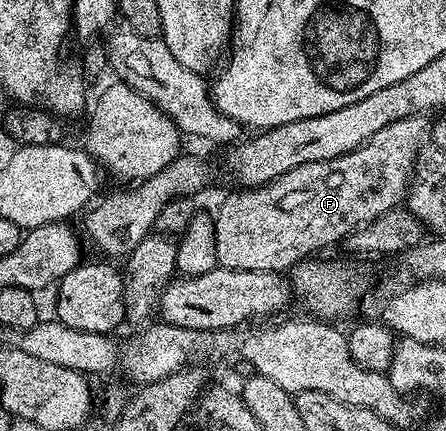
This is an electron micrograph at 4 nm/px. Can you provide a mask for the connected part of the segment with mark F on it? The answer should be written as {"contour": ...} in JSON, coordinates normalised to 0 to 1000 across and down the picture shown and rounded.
{"contour":[[[953,267],[917,269],[915,274],[897,274],[888,283],[879,283],[879,292],[861,292],[861,302],[843,302],[843,311],[834,311],[834,320],[823,325],[818,334],[809,334],[798,348],[789,348],[780,357],[762,357],[753,367],[735,367],[717,376],[682,376],[673,385],[664,385],[655,394],[646,394],[635,408],[621,408],[619,415],[601,427],[563,434],[558,441],[538,441],[547,445],[525,445],[518,455],[507,455],[498,464],[498,476],[489,483],[489,497],[478,503],[482,524],[482,561],[484,561],[484,599],[491,615],[500,622],[518,622],[520,626],[583,626],[585,631],[628,631],[648,633],[661,613],[673,606],[702,596],[720,575],[731,575],[738,566],[774,559],[776,550],[796,538],[800,529],[812,529],[821,520],[832,520],[843,506],[852,506],[852,497],[861,497],[870,487],[895,480],[913,462],[915,439],[924,425],[924,411],[933,399],[933,383],[942,369],[942,355],[948,350],[951,336],[960,325],[960,278]]]}

